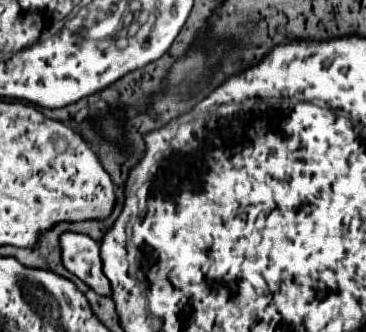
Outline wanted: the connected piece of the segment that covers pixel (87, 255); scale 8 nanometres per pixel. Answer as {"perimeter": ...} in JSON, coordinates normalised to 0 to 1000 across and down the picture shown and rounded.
{"perimeter":[[[172,699],[161,711],[167,777],[183,813],[221,837],[243,867],[254,867],[276,892],[303,886],[298,843],[276,819],[276,777],[270,777],[270,735],[210,699]]]}

